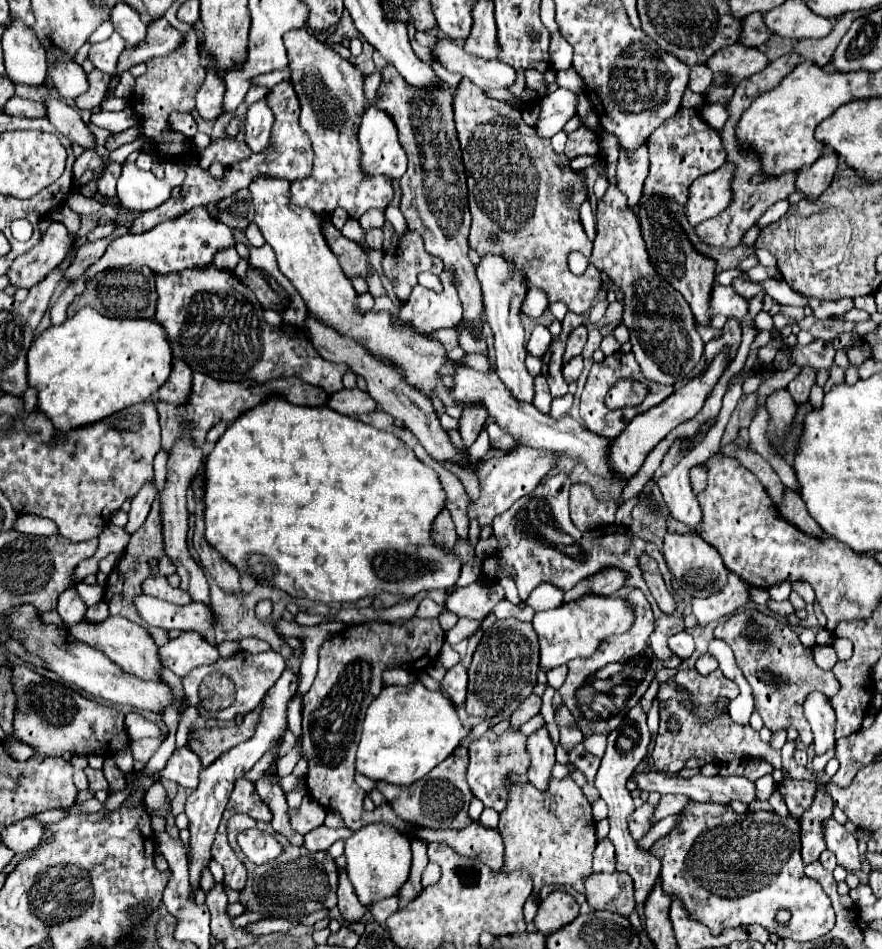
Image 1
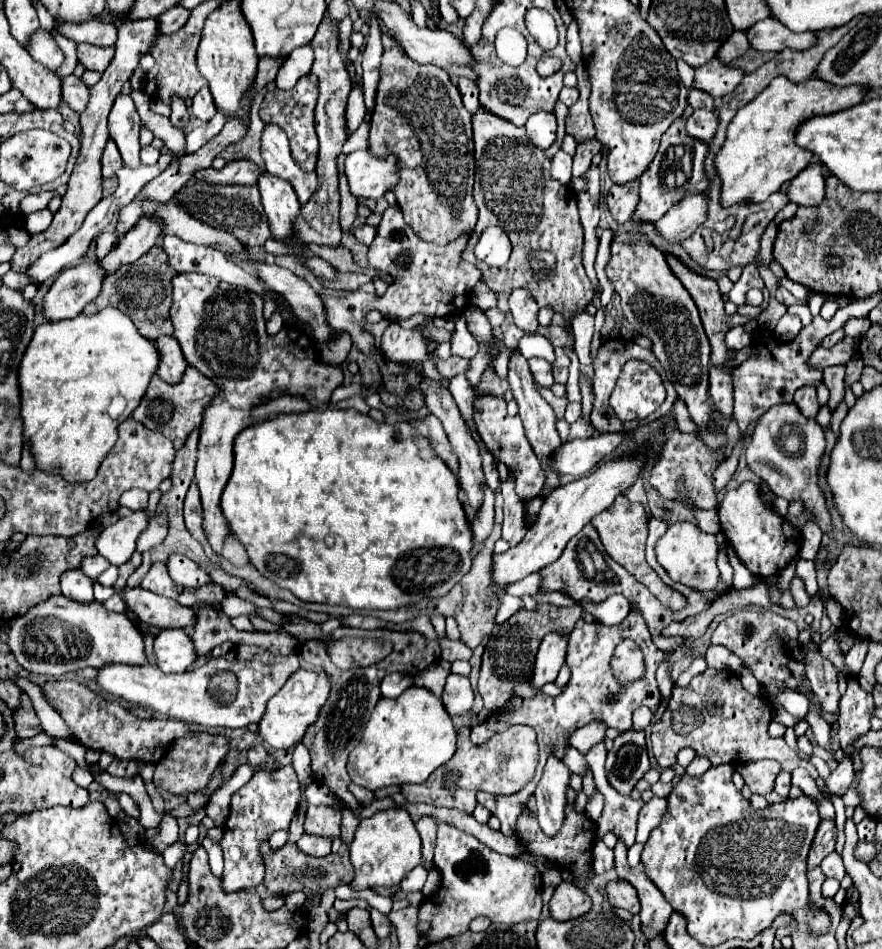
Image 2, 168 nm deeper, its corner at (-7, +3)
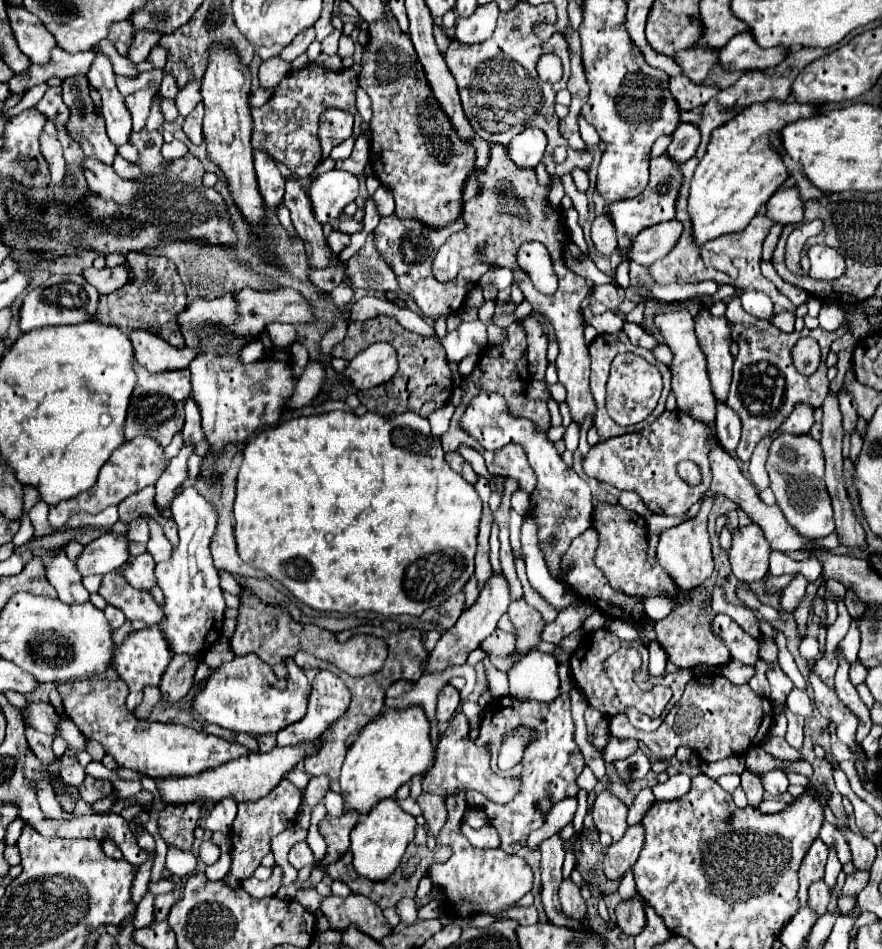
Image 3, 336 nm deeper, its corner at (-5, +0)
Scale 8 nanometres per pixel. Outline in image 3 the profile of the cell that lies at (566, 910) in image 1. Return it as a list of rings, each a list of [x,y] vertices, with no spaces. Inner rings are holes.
[[[565,879],[559,887],[559,897],[561,897],[561,907],[563,907],[563,913],[567,917],[573,917],[573,919],[583,919],[585,917],[585,911],[587,911],[587,905],[585,905],[585,899],[581,897],[581,889],[571,881],[571,879]]]

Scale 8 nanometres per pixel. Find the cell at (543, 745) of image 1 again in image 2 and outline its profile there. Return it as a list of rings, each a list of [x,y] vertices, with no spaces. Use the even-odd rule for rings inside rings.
[[[551,754],[547,758],[541,782],[537,784],[535,798],[537,798],[537,820],[545,834],[553,836],[561,828],[565,816],[565,790],[569,786],[569,768]]]

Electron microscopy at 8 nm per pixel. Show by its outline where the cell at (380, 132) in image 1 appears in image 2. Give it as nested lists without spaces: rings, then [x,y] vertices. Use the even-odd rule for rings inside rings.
[[[369,148],[359,150],[359,152],[351,152],[345,160],[345,174],[347,174],[349,188],[351,188],[353,196],[357,196],[357,198],[383,198],[397,184],[397,178],[399,178],[397,156],[389,154],[389,150],[387,150],[387,154],[377,156]]]

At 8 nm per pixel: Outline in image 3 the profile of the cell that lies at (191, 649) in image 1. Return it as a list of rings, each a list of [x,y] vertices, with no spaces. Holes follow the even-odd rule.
[[[145,627],[141,631],[131,631],[123,643],[119,643],[115,647],[115,653],[113,653],[113,659],[111,659],[111,665],[113,669],[119,673],[119,677],[127,683],[129,687],[129,697],[127,697],[127,709],[133,711],[137,707],[137,703],[141,703],[143,699],[143,689],[147,685],[159,685],[161,681],[161,675],[163,671],[167,669],[169,661],[171,661],[171,651],[169,651],[169,645],[167,641],[163,639],[163,633],[157,629],[157,627]]]

